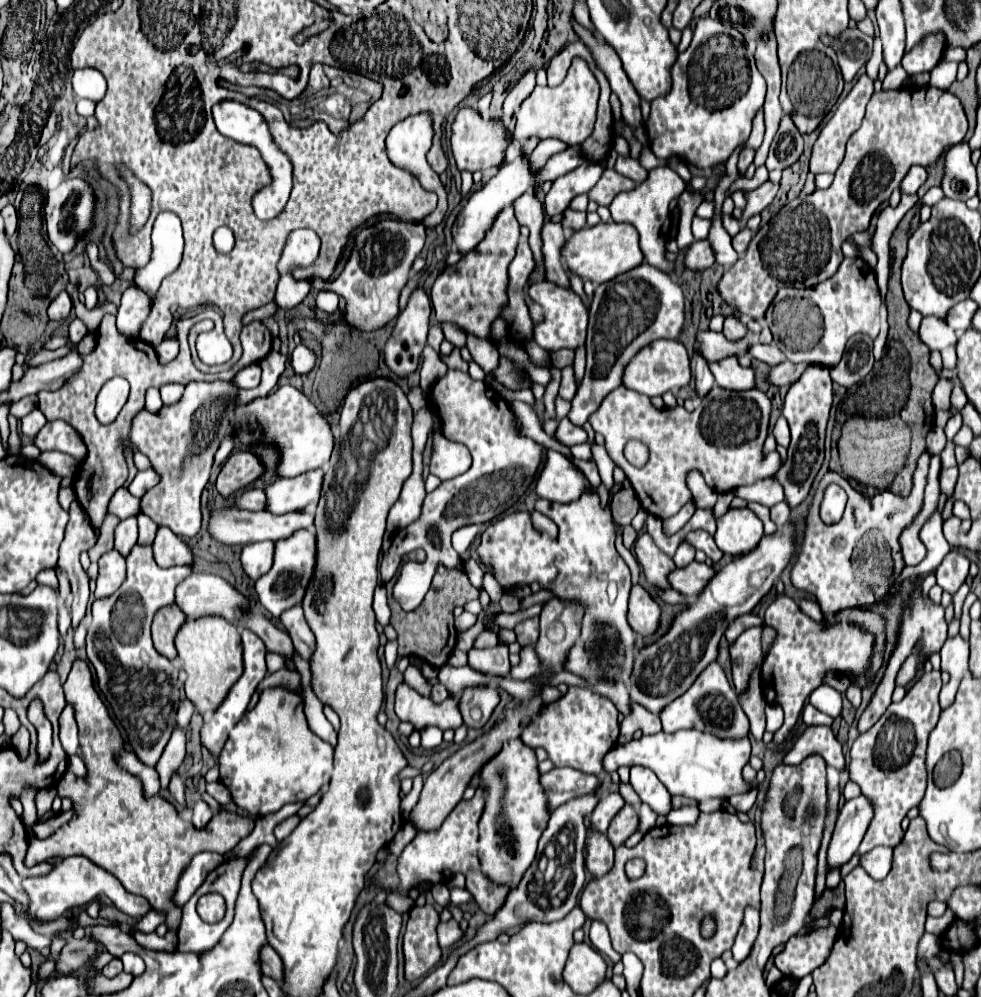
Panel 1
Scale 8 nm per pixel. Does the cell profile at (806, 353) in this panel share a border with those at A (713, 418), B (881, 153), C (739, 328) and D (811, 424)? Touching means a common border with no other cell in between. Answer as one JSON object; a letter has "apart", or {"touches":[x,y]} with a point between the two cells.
{"A":"apart","B":{"touches":[808,287]},"C":"apart","D":{"touches":[820,365]}}

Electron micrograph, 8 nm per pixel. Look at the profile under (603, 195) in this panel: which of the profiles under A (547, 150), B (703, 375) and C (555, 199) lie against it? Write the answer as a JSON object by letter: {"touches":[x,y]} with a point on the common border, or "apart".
{"A":"apart","B":"apart","C":{"touches":[596,183]}}

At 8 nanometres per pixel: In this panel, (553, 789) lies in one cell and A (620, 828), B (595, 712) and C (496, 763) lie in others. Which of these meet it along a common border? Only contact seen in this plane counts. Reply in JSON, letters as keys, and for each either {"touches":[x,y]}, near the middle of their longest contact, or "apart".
{"A":"apart","B":{"touches":[580,770]},"C":{"touches":[545,793]}}

